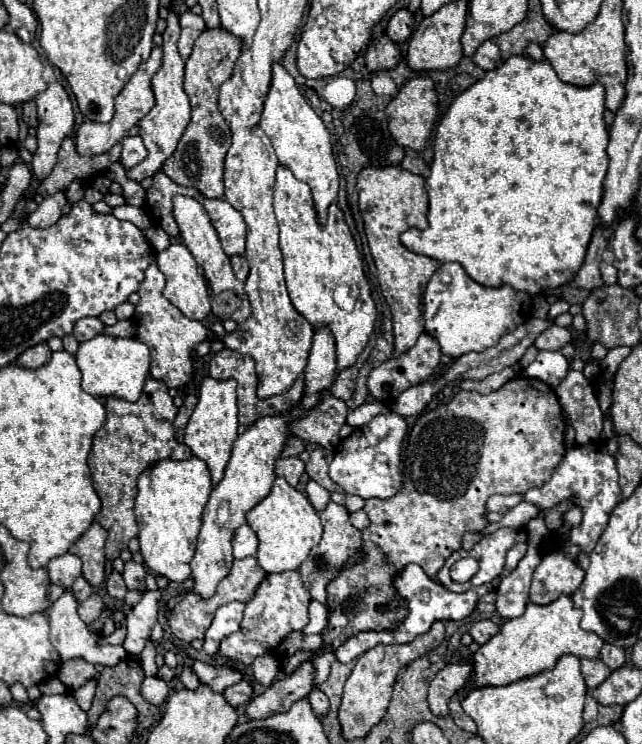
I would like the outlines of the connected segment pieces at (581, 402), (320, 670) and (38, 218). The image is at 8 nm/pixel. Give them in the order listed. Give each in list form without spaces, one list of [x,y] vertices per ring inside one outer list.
[[[570,369],[556,389],[562,409],[568,413],[570,425],[576,429],[576,445],[588,445],[600,439],[602,411],[594,397],[594,389],[582,371]]]
[[[326,651],[322,653],[320,657],[314,659],[314,667],[316,667],[316,677],[314,677],[314,685],[320,685],[328,679],[328,673],[330,673],[330,665],[334,661],[334,651]]]
[[[64,189],[60,193],[54,193],[52,197],[46,197],[38,209],[28,217],[28,223],[32,227],[38,227],[38,229],[46,229],[50,225],[54,225],[60,217],[62,217],[62,207],[68,203],[66,197],[64,197]]]

